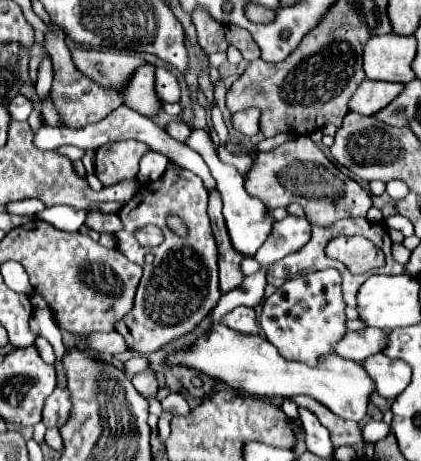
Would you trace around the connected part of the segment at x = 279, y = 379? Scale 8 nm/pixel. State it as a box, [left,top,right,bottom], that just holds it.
[174,323,376,421]

